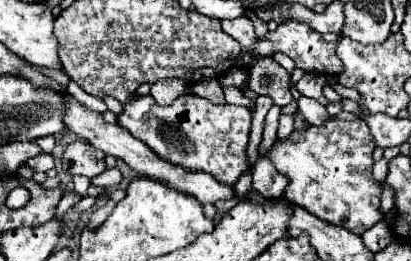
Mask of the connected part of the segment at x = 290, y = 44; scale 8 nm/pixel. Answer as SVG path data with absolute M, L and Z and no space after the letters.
M296 20L284 22L274 32L268 32L268 36L262 42L258 40L258 44L254 46L254 52L260 56L270 56L272 52L284 52L296 62L298 68L306 72L318 72L318 74L328 74L328 76L336 76L342 72L342 62L336 56L336 42L326 42L320 32Z

